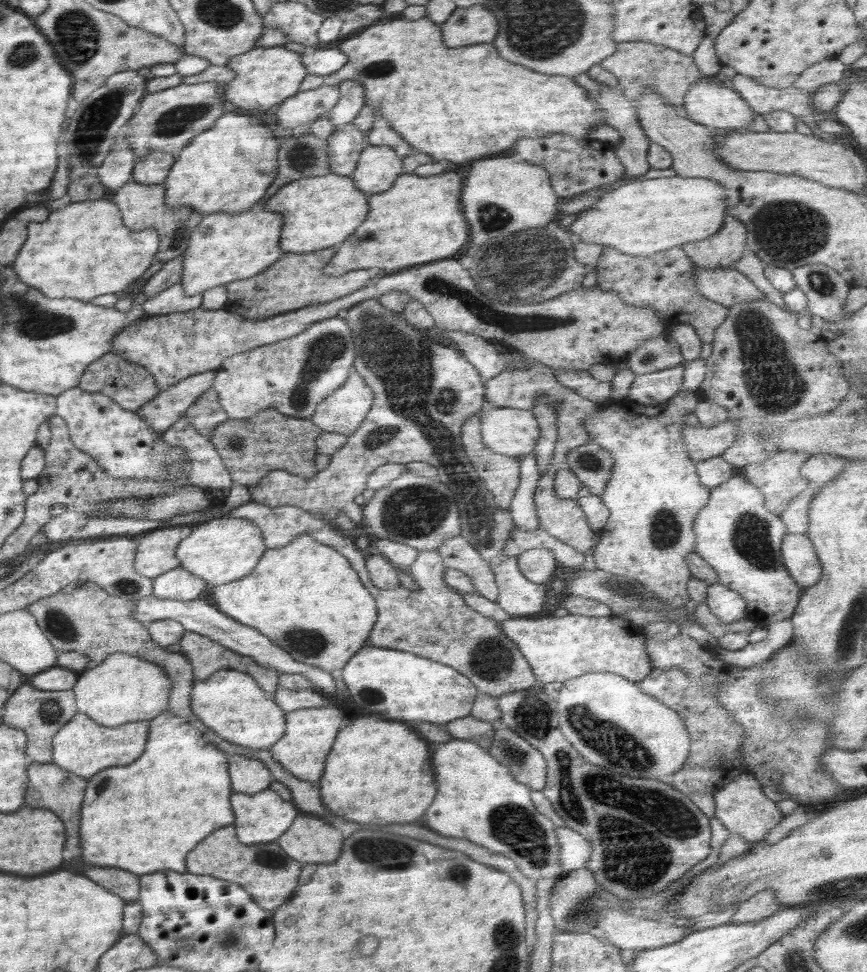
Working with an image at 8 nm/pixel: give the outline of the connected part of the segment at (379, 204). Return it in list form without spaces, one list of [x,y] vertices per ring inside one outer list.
[[[405,171],[387,192],[370,196],[368,217],[338,245],[323,275],[338,277],[362,268],[382,268],[390,274],[420,262],[450,258],[470,238],[470,226],[460,208],[464,184],[464,175],[454,172],[424,177]]]

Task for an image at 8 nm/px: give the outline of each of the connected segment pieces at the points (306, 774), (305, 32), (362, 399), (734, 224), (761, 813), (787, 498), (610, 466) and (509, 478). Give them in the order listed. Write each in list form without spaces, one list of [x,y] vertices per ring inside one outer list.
[[[334,706],[302,708],[302,710],[286,712],[284,736],[276,744],[272,744],[269,752],[295,777],[316,783],[326,770],[326,758],[332,751],[332,744],[334,744],[338,732],[344,724],[348,724],[348,720],[342,720],[342,718],[344,718],[342,710],[338,710]]]
[[[302,2],[276,3],[263,17],[264,28],[282,29],[289,41],[303,44],[308,51],[319,42],[317,32],[324,18]]]
[[[355,369],[348,380],[317,404],[312,424],[326,432],[339,432],[349,437],[367,417],[374,392]]]
[[[730,213],[716,234],[681,247],[700,269],[731,268],[736,260],[749,252],[747,231],[734,213]]]
[[[750,770],[738,775],[736,779],[728,781],[722,790],[714,794],[715,816],[722,821],[729,833],[738,833],[749,843],[764,840],[768,831],[780,823],[784,814],[776,802],[768,799],[762,792],[761,784],[754,778]]]
[[[786,449],[774,453],[770,459],[747,464],[739,468],[738,472],[766,496],[766,508],[768,508],[772,514],[778,516],[778,514],[782,514],[782,512],[786,510],[787,505],[790,504],[804,488],[811,485],[808,484],[808,479],[800,475],[800,468],[802,468],[802,464],[804,464],[808,456],[809,454],[806,452]]]
[[[587,442],[568,452],[564,462],[564,466],[568,466],[568,469],[578,477],[583,486],[589,488],[591,495],[602,496],[602,492],[612,476],[612,470],[614,470],[614,457],[608,449],[599,447],[596,443]]]
[[[483,406],[462,423],[462,446],[478,476],[494,495],[496,505],[500,509],[510,510],[512,497],[520,482],[519,460],[517,457],[496,454],[484,445],[480,435],[482,409],[488,408]]]

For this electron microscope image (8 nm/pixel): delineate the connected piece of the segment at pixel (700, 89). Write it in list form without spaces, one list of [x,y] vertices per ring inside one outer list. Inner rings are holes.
[[[700,77],[684,95],[684,104],[688,119],[701,125],[714,128],[736,129],[741,132],[743,128],[755,120],[756,112],[750,108],[748,102],[742,98],[738,91],[728,83],[722,83],[714,77]]]

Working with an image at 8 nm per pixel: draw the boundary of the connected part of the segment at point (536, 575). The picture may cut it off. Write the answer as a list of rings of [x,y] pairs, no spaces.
[[[535,548],[524,551],[518,556],[520,572],[530,581],[536,584],[545,584],[553,580],[554,570],[560,566],[550,549]]]

